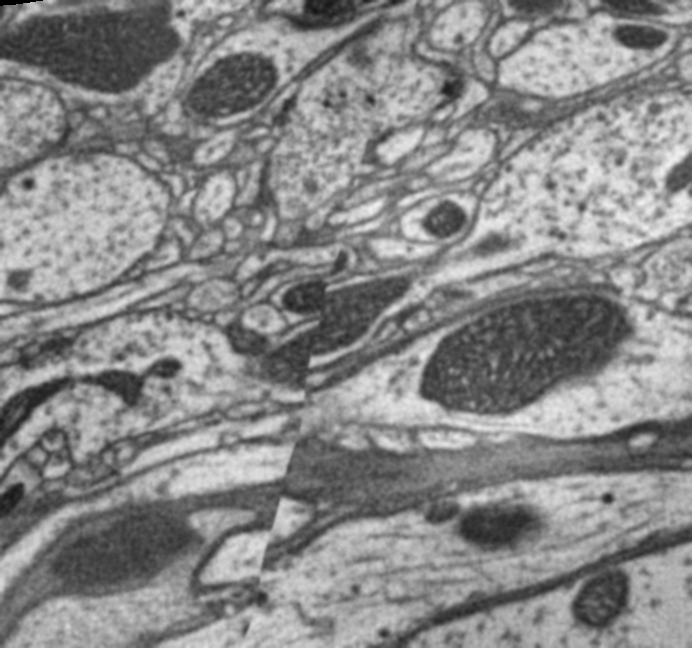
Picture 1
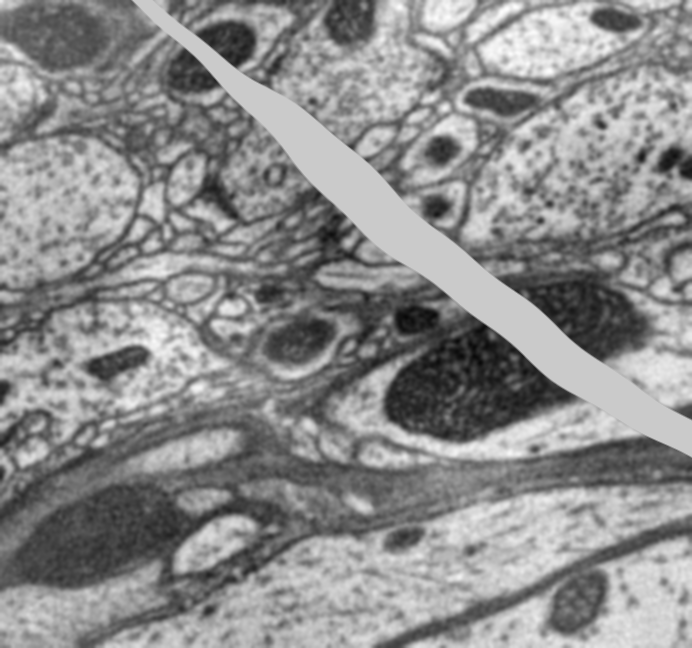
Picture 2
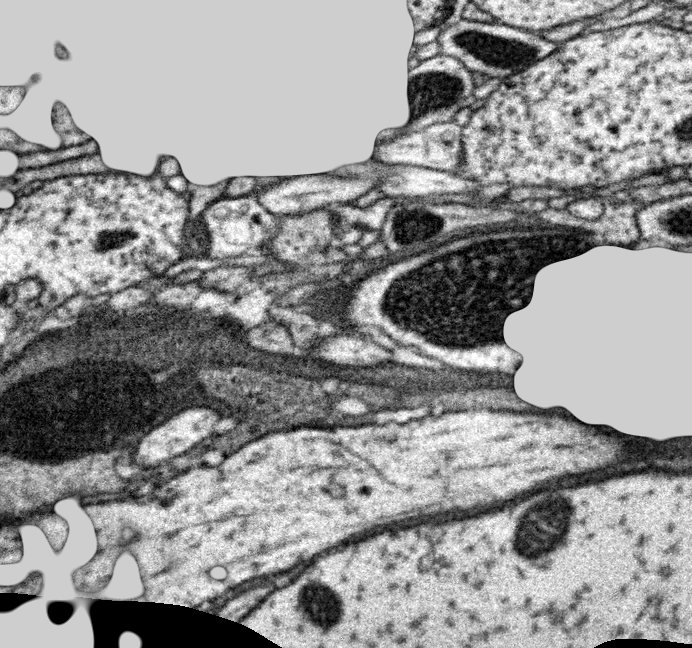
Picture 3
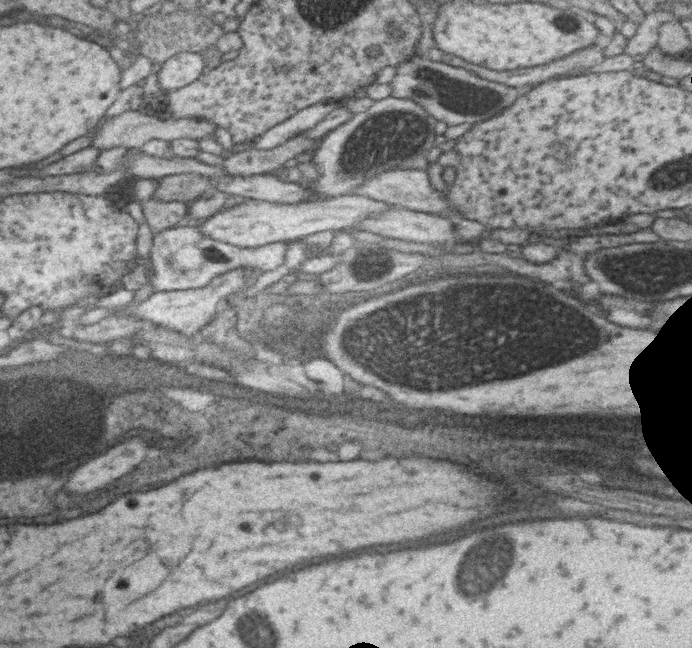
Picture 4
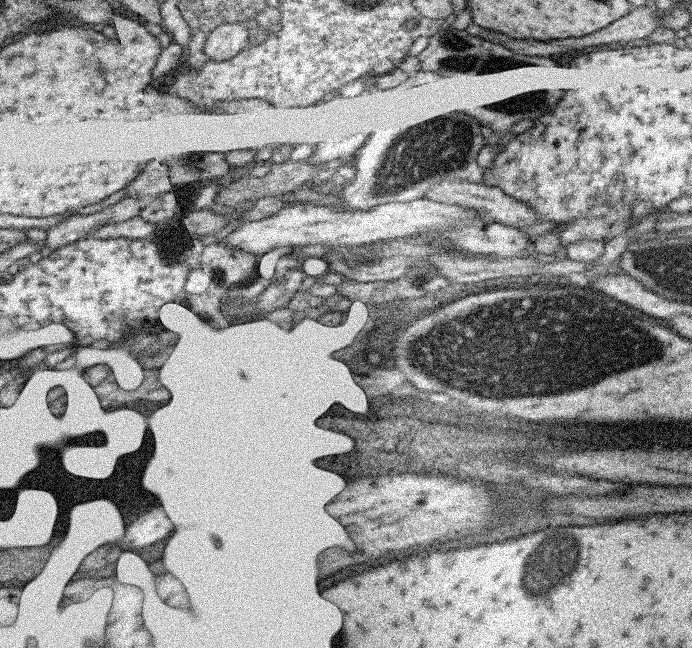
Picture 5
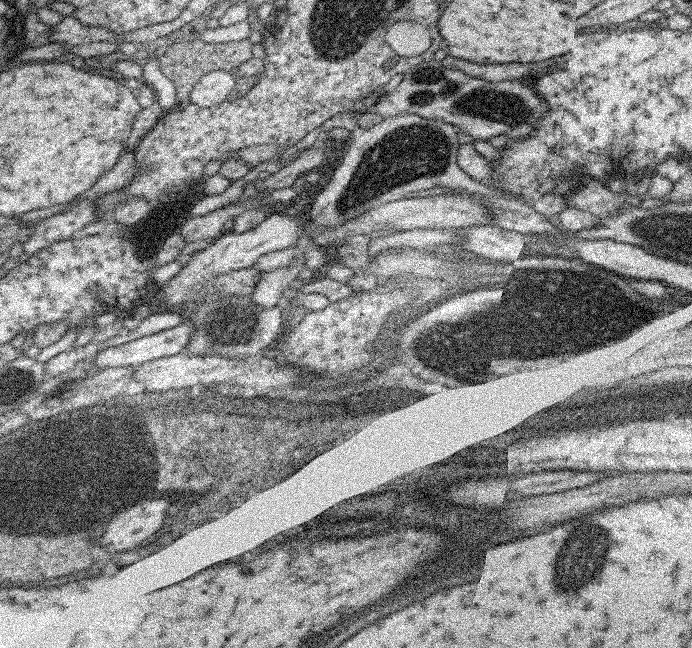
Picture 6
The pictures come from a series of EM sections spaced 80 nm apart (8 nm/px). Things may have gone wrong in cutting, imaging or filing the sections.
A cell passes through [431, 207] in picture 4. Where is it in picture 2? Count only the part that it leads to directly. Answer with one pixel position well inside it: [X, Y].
[442, 207]

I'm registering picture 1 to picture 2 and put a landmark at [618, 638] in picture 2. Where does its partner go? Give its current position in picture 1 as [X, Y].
[644, 632]

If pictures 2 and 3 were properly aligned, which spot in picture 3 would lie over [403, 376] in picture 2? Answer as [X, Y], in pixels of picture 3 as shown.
[398, 279]

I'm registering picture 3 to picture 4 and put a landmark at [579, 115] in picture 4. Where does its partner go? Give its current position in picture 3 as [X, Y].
[616, 66]

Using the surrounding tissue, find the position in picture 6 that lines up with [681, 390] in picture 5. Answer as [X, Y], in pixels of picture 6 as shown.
[689, 361]

